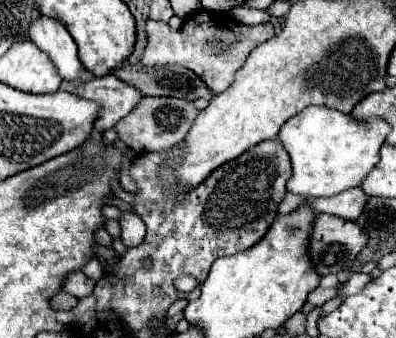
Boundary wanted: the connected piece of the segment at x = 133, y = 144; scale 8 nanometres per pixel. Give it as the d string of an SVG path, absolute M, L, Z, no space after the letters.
M147 97L135 107L125 119L121 119L115 125L117 139L121 139L129 149L135 153L151 153L151 151L165 151L173 145L177 145L189 131L193 119L197 115L197 109L193 107L193 101L175 99L175 97Z

